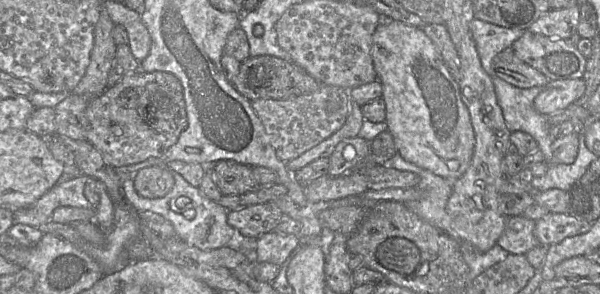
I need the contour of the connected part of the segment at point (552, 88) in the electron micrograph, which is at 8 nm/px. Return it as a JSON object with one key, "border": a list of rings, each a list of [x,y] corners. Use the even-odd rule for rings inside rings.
{"border":[[[584,78],[549,81],[535,98],[534,108],[544,115],[554,114],[573,104],[584,90]]]}

